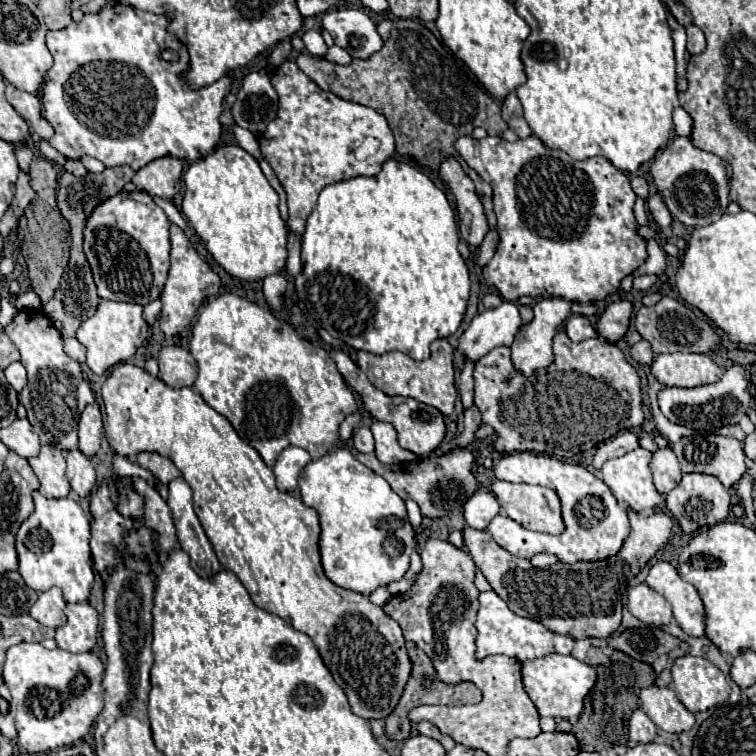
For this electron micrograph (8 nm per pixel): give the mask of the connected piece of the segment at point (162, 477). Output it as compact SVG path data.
M142 452L142 454L136 458L136 462L138 462L142 468L150 470L164 486L168 486L174 478L180 476L180 470L172 464L172 460L160 456L160 454L154 454L154 452Z

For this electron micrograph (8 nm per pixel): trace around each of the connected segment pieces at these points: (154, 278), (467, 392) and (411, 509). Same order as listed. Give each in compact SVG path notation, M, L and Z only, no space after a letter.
M118 192L92 210L82 246L100 298L146 306L160 296L170 268L168 226L164 210L144 192Z
M468 360L464 370L462 370L462 376L460 376L460 398L462 398L462 404L464 408L470 408L472 406L472 396L474 396L474 380L472 380L472 370L474 370L474 360Z
M406 500L406 508L408 508L408 518L410 518L410 522L412 522L414 530L418 530L418 526L420 526L420 520L422 520L422 514L420 514L420 508L418 508L418 504L416 504L414 500Z

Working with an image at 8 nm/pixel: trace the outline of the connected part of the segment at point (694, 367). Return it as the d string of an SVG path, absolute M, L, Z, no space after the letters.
M658 354L650 366L652 374L664 386L702 386L718 382L724 370L708 354Z

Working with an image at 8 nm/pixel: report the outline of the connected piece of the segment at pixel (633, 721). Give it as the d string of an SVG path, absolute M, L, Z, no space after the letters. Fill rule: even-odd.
M638 708L638 710L630 716L628 736L630 736L630 740L642 742L642 744L654 742L654 738L656 738L656 724L644 714L642 708Z

